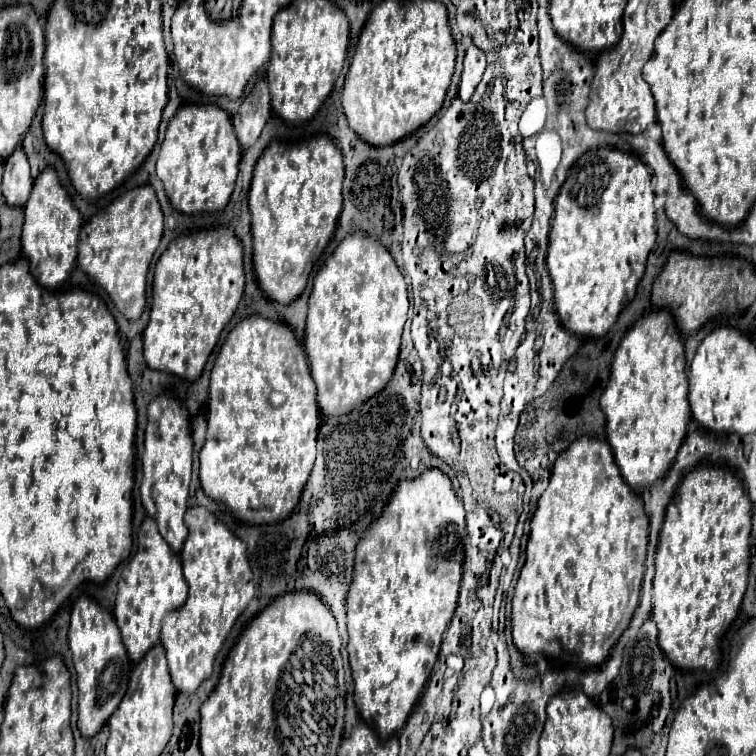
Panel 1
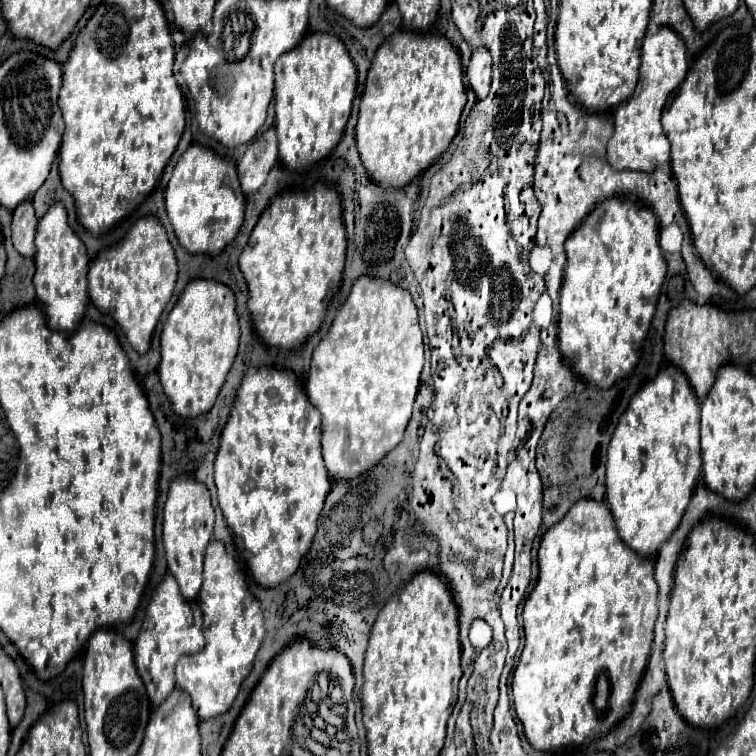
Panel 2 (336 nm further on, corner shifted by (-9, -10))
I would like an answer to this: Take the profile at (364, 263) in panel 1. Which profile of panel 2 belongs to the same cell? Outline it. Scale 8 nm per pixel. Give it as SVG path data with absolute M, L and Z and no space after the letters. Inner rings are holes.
M357 278L349 296L339 306L329 332L321 338L311 358L307 376L307 396L323 416L323 458L335 480L357 478L395 448L411 418L411 408L419 388L423 368L423 340L417 308L407 290L381 278Z

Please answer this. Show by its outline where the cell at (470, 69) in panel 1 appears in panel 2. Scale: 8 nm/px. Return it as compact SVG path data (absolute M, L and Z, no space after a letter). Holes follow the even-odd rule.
M487 48L473 50L473 58L467 66L467 80L477 98L485 98L491 86L491 54Z

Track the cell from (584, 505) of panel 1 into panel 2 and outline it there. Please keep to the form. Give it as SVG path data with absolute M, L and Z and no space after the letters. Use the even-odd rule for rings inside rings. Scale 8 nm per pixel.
M587 498L587 500L575 502L575 506L571 506L571 510L569 510L569 514L559 524L551 526L543 534L537 560L539 560L539 578L537 578L537 584L523 606L525 648L523 648L519 664L513 672L511 690L513 690L513 702L515 702L517 716L525 726L527 740L537 750L557 750L557 748L569 746L569 744L573 744L573 746L587 744L593 736L609 732L617 722L623 720L623 716L629 714L637 684L639 684L641 674L643 674L647 660L649 660L649 650L651 650L651 642L653 642L653 626L655 626L655 618L657 618L657 592L659 592L659 588L657 588L655 574L653 574L653 562L649 558L641 558L629 546L625 546L625 542L619 538L619 534L615 530L615 520L611 518L611 510L607 510L605 500Z

